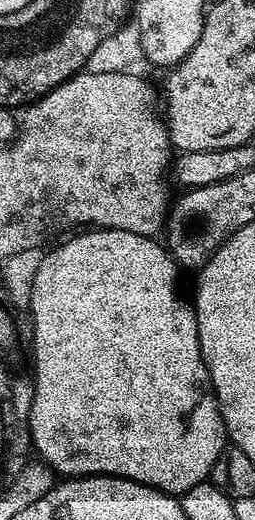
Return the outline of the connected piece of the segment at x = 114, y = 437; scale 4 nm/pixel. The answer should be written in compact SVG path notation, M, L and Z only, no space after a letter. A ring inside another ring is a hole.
M90 228L85 232L78 232L75 238L70 238L67 242L59 244L55 250L47 249L42 254L40 264L36 268L36 276L32 280L32 296L30 297L30 305L28 313L34 321L34 372L32 379L34 381L34 399L32 400L31 416L30 416L30 432L28 441L34 445L34 450L39 459L45 465L54 471L55 475L65 476L66 478L87 478L93 474L107 474L113 478L127 478L133 482L139 482L145 486L151 486L154 490L163 490L165 494L181 496L184 492L188 492L188 488L196 488L196 484L207 481L212 472L212 464L216 464L216 456L220 456L220 452L228 445L226 437L226 425L222 419L222 413L218 407L218 401L214 395L214 388L210 384L210 374L206 371L206 365L202 359L200 352L200 340L198 339L198 322L194 319L193 309L189 305L186 306L180 299L174 295L174 289L178 286L179 267L171 256L170 251L157 237L149 234L137 234L136 232L124 232L123 230L104 230L101 228Z

